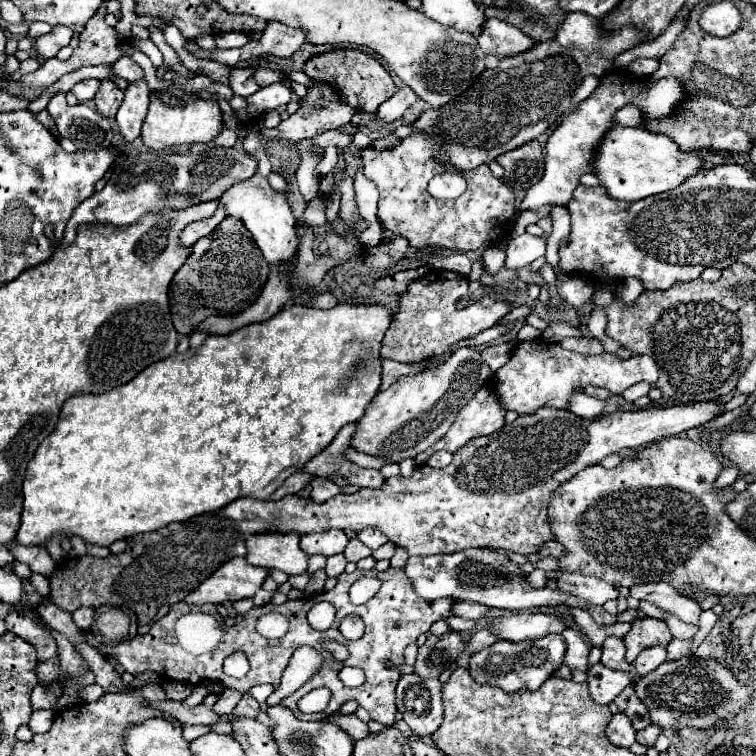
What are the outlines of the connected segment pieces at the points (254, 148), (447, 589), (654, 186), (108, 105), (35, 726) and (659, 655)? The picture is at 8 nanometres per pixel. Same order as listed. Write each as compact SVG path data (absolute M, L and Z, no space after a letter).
M251 132L251 134L245 136L243 146L249 154L259 158L257 174L247 182L239 182L239 184L231 186L221 196L221 206L227 210L227 214L239 218L247 226L247 230L253 234L253 240L257 242L259 250L263 252L265 260L269 264L293 260L297 256L297 250L299 250L299 238L295 234L297 220L295 220L295 216L293 216L293 212L287 204L287 194L279 194L267 184L267 174L271 172L271 162L265 156L265 142L263 142L261 134Z
M467 548L455 554L437 554L437 556L413 556L405 566L407 578L415 586L415 592L423 600L473 600L485 606L507 608L507 610L529 610L529 608L549 608L567 604L571 608L589 608L587 602L561 594L557 588L541 588L535 590L519 572L517 564L513 564L507 556L497 554L489 548Z
M613 126L601 142L595 158L595 174L607 188L609 196L625 202L637 202L653 194L661 194L677 188L703 168L703 158L695 152L679 150L669 136L647 132L647 128Z
M103 80L93 100L97 112L101 112L107 118L113 118L119 110L119 104L123 102L123 90L119 90L111 80Z
M35 710L27 726L33 734L43 734L51 728L51 724L53 724L53 712L51 710Z
M651 646L651 648L643 650L643 652L635 658L635 662L631 662L631 666L635 666L635 670L637 670L639 676L645 676L645 674L649 674L651 670L655 670L659 664L665 662L665 654L667 654L665 648L661 648L661 646Z

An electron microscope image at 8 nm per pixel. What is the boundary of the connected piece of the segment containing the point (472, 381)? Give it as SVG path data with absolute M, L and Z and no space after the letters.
M459 348L443 364L437 364L427 372L401 376L371 400L351 436L351 448L363 454L381 456L387 462L415 458L447 434L457 412L473 398L491 374L491 368L483 362L479 352L473 348Z

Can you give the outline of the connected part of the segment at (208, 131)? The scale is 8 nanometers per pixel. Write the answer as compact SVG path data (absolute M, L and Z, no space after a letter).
M169 86L167 90L151 92L151 106L141 130L141 140L151 150L165 150L183 144L199 144L199 142L207 144L215 136L219 136L221 130L223 130L223 118L221 118L221 108L215 100L203 100L195 94L185 94Z

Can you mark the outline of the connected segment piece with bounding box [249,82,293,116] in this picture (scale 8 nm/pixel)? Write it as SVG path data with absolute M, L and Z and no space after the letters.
M277 82L249 96L249 104L255 104L255 116L259 116L261 112L275 110L279 104L287 104L291 100L291 94L293 92L285 82Z

